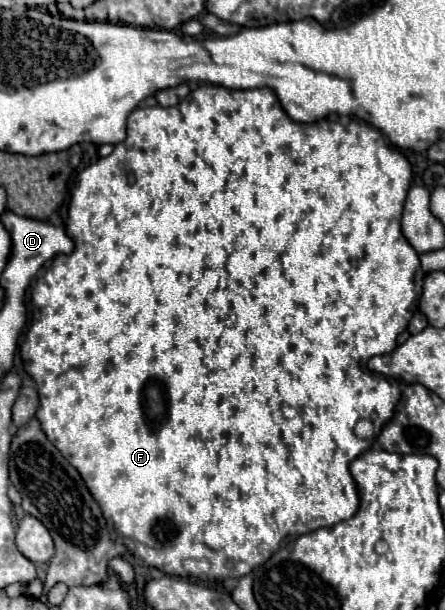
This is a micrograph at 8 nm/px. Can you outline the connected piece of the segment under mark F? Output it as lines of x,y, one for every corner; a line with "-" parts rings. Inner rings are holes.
204,83
196,87
190,93
190,99
174,105
174,107
138,107
128,115
128,133
122,143
118,143
112,151
112,155
100,159
98,163
90,165
78,175
78,183
72,191
70,205
68,205
68,219
66,219
66,233
74,241
74,251
70,255
60,255
52,261
52,275
44,275
42,279
36,281
32,289
32,323
28,327
26,339
20,347
20,355
24,361
24,367
28,375
36,381
38,393
40,393
40,409
38,409
38,421
42,423
42,429
46,437
54,443
54,447
80,471
82,479
86,481
86,487
90,489
92,497
98,501
102,507
102,513
106,517
108,529
114,537
114,541
124,543
130,551
138,545
158,549
158,553
134,553
144,559
146,565
156,567
168,575
188,577
216,581
216,579
240,579
246,573
250,573
254,567
266,563
278,549
286,547
290,541
304,533
312,533
320,527
332,527
338,521
350,519
358,511
358,489
356,483
350,475
350,463
354,457
358,457
362,451
370,449
372,441
370,439
358,439
354,435
354,425
358,419
370,419
374,421
376,433
382,429
382,425
392,417
394,405
398,403
400,397
400,387
398,381
380,373
370,373
366,369
366,361
374,355
384,355
390,353
396,347
396,337
406,329
408,321
412,319
414,311
418,309
418,299
422,295
422,279
424,271
420,267
418,253
412,249
408,239
402,233
400,219
402,219
402,209
404,201
410,189
412,181
412,167
402,151
396,147
390,147
380,131
376,131
370,125
364,123
350,123
342,125
338,121
328,121
320,119
314,123
296,123
292,121
286,111
282,109
278,97
272,93
272,89
262,87
262,89
252,89
252,91
232,91
226,87
210,85

